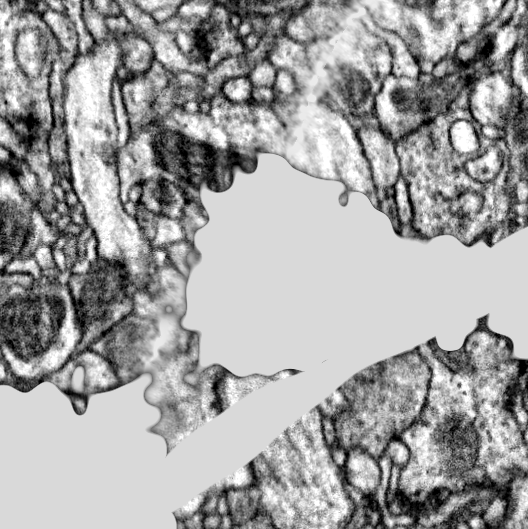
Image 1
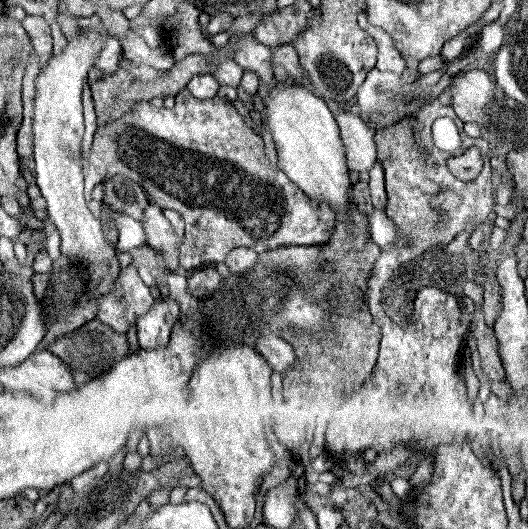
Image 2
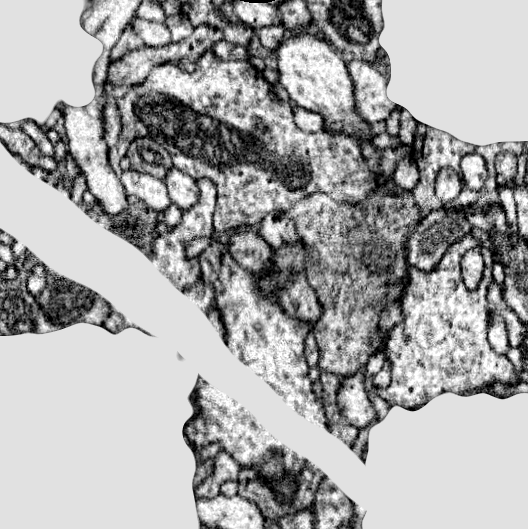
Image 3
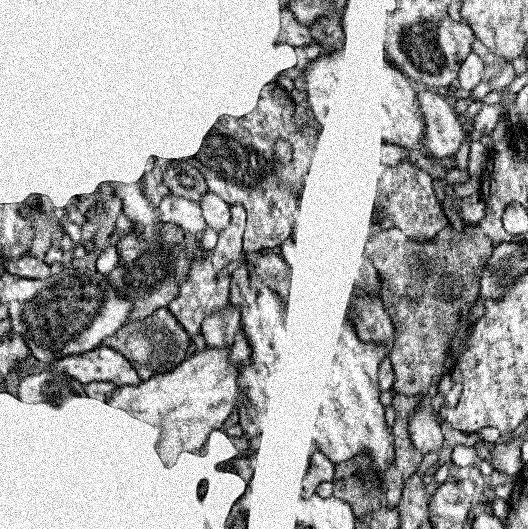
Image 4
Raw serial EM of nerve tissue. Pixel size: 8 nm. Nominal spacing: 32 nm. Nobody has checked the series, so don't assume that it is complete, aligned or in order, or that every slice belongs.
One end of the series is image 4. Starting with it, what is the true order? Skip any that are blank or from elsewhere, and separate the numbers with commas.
4, 3, 2, 1

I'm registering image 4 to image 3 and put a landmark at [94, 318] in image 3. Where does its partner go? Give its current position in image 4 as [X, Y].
[160, 300]

